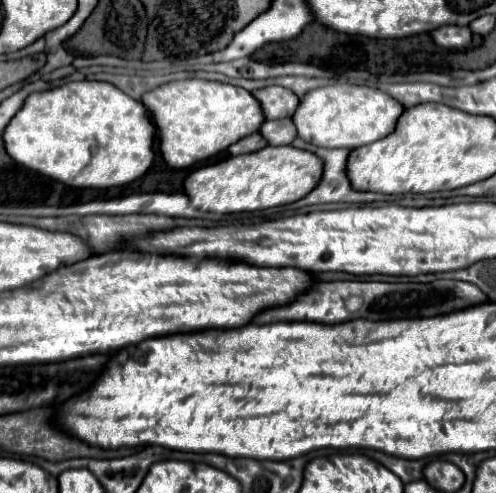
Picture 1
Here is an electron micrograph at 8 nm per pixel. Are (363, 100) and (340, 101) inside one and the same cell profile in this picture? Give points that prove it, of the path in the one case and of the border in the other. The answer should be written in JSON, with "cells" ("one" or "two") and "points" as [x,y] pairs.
{"cells":"one","points":[[351,99]]}

